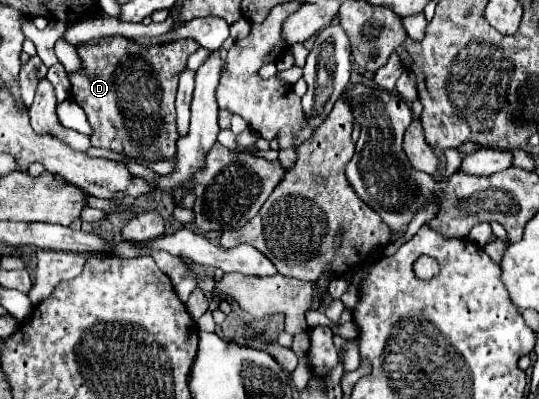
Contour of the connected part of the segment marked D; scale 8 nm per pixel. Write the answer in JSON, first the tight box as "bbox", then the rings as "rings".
{"bbox":[70,37,198,161],"rings":[[[104,37],[96,47],[78,47],[82,71],[70,75],[70,93],[92,125],[92,147],[104,147],[146,161],[172,157],[178,141],[174,127],[178,75],[186,69],[186,61],[196,49],[198,43],[192,39],[164,47],[136,47],[126,37]]]}

